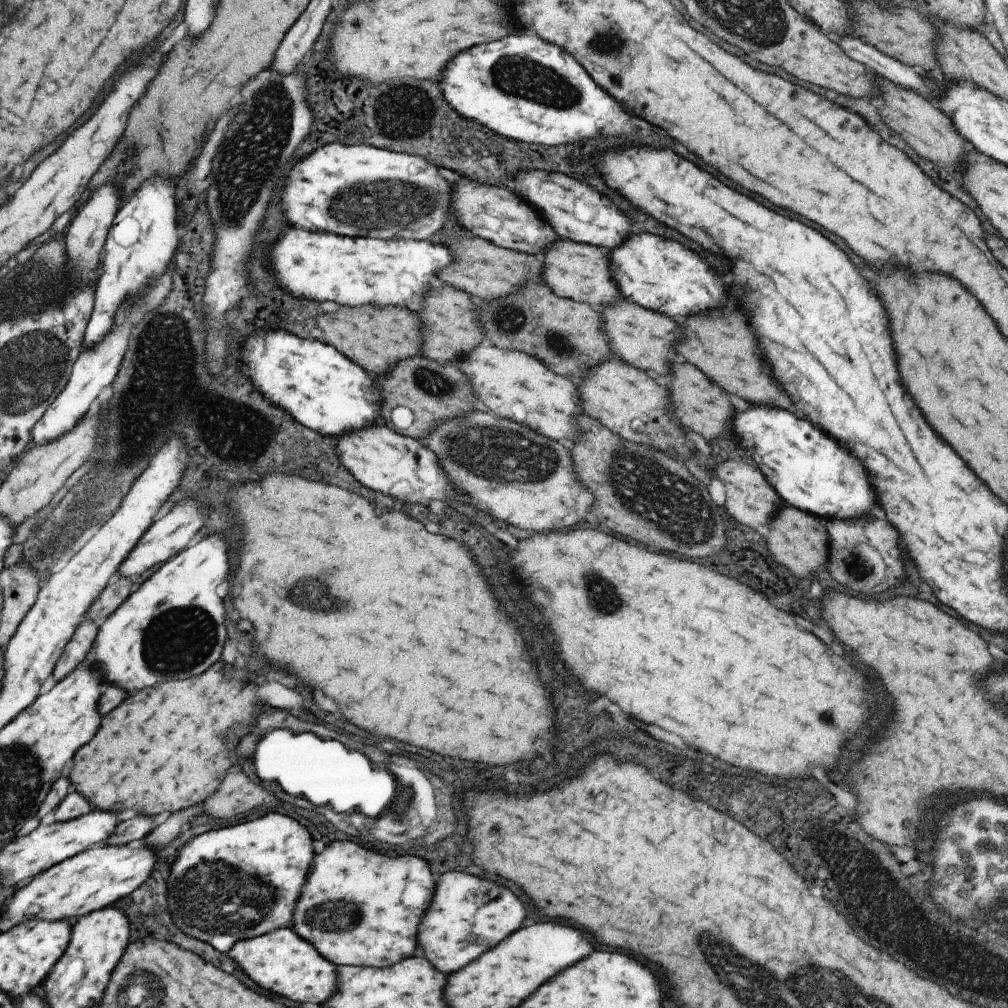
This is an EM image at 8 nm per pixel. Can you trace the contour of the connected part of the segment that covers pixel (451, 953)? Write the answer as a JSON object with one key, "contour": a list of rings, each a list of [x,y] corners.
{"contour":[[[445,872],[439,882],[433,908],[423,916],[423,928],[419,928],[419,946],[435,970],[447,974],[463,968],[523,924],[525,908],[511,890],[465,872]]]}

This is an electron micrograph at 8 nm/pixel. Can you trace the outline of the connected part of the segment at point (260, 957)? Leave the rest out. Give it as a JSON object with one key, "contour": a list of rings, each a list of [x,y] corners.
{"contour":[[[291,928],[283,930],[271,930],[255,938],[238,940],[233,948],[225,952],[225,956],[235,962],[251,981],[259,984],[263,990],[273,990],[279,996],[285,996],[293,1002],[305,1004],[321,1004],[325,1002],[331,994],[337,992],[337,980],[335,980],[335,966],[319,956],[311,944],[299,938]]]}

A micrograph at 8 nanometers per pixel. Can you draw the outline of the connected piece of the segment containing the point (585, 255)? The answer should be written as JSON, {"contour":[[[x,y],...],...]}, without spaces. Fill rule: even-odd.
{"contour":[[[558,238],[542,255],[543,268],[538,280],[555,296],[570,298],[596,309],[601,305],[613,304],[621,297],[615,282],[611,280],[610,256],[600,247]]]}

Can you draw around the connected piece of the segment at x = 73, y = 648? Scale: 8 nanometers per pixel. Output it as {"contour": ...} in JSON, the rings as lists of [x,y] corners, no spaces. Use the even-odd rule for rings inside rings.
{"contour":[[[86,619],[77,625],[73,636],[64,646],[61,656],[57,659],[53,672],[51,672],[53,680],[56,682],[63,680],[67,674],[71,674],[81,664],[85,654],[89,652],[91,644],[93,644],[93,640],[95,640],[97,628],[98,626]]]}

